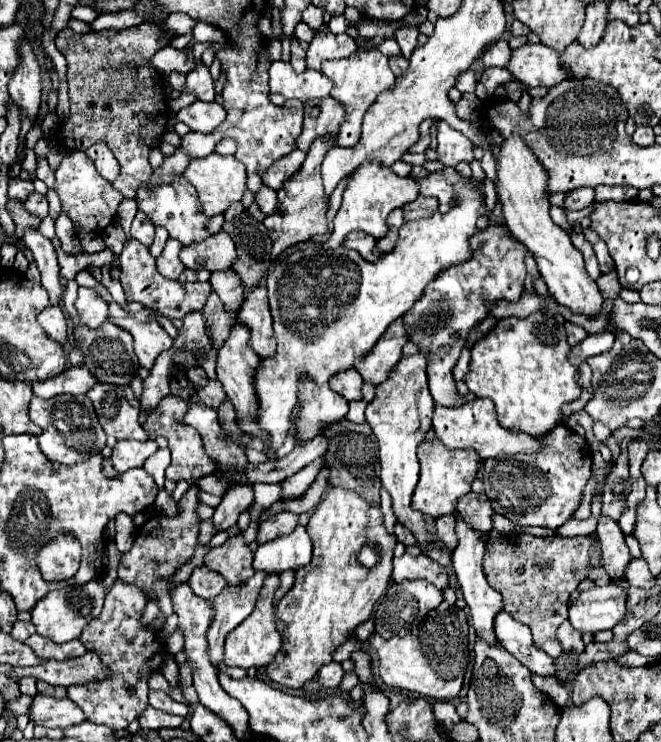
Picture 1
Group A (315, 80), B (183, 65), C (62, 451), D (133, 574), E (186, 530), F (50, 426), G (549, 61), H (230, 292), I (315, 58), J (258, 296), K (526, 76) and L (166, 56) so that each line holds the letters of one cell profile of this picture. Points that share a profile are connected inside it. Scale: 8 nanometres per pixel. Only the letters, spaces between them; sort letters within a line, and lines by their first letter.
A
B L
C F
D E
G K
H
I
J

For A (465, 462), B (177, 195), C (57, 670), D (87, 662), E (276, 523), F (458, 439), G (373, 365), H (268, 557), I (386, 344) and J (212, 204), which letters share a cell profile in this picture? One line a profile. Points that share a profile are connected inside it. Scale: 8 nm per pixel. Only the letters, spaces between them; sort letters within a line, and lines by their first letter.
A
B
C D
E
F
G I
H
J

